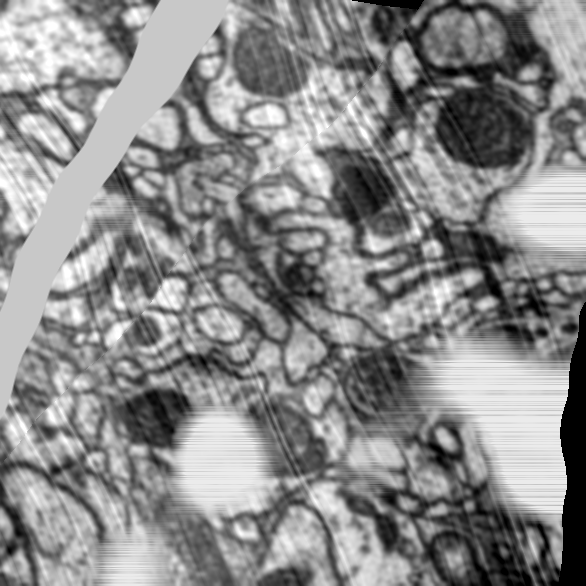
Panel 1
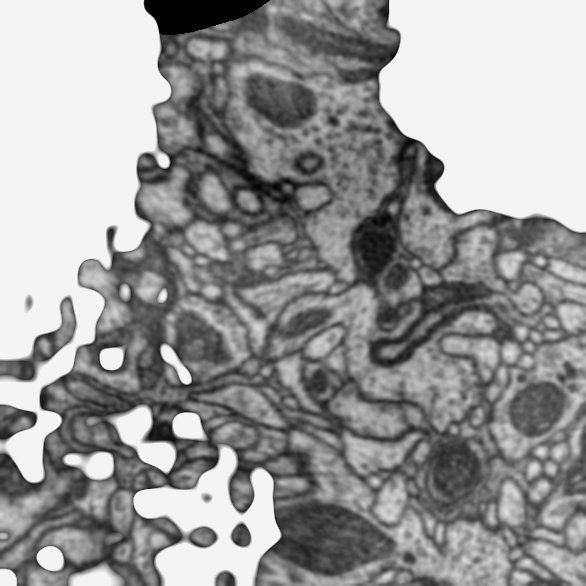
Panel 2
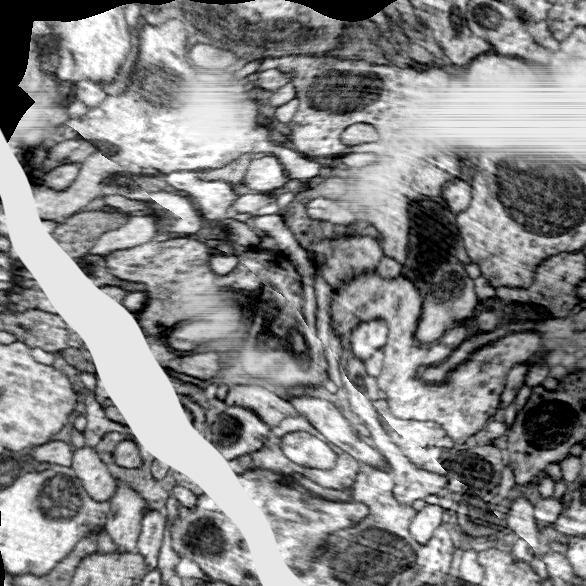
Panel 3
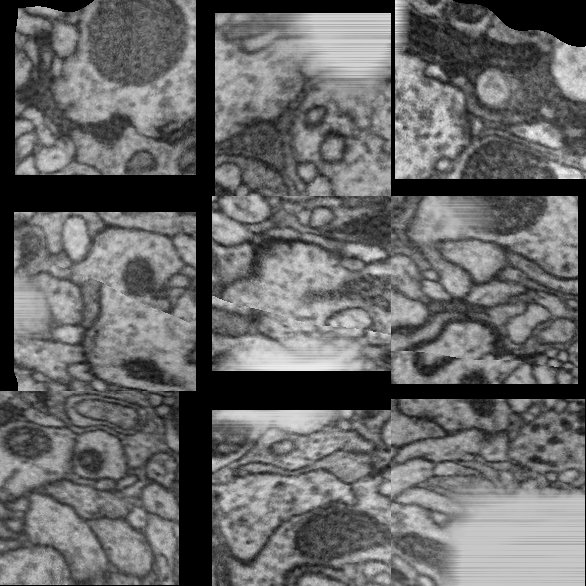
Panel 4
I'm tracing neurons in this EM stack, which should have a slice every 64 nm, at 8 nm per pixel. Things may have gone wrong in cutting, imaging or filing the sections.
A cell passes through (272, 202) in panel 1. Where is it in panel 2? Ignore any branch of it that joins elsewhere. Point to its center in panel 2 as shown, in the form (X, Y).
(275, 298)

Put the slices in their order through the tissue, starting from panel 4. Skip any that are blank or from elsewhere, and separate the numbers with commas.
4, 2, 3, 1

